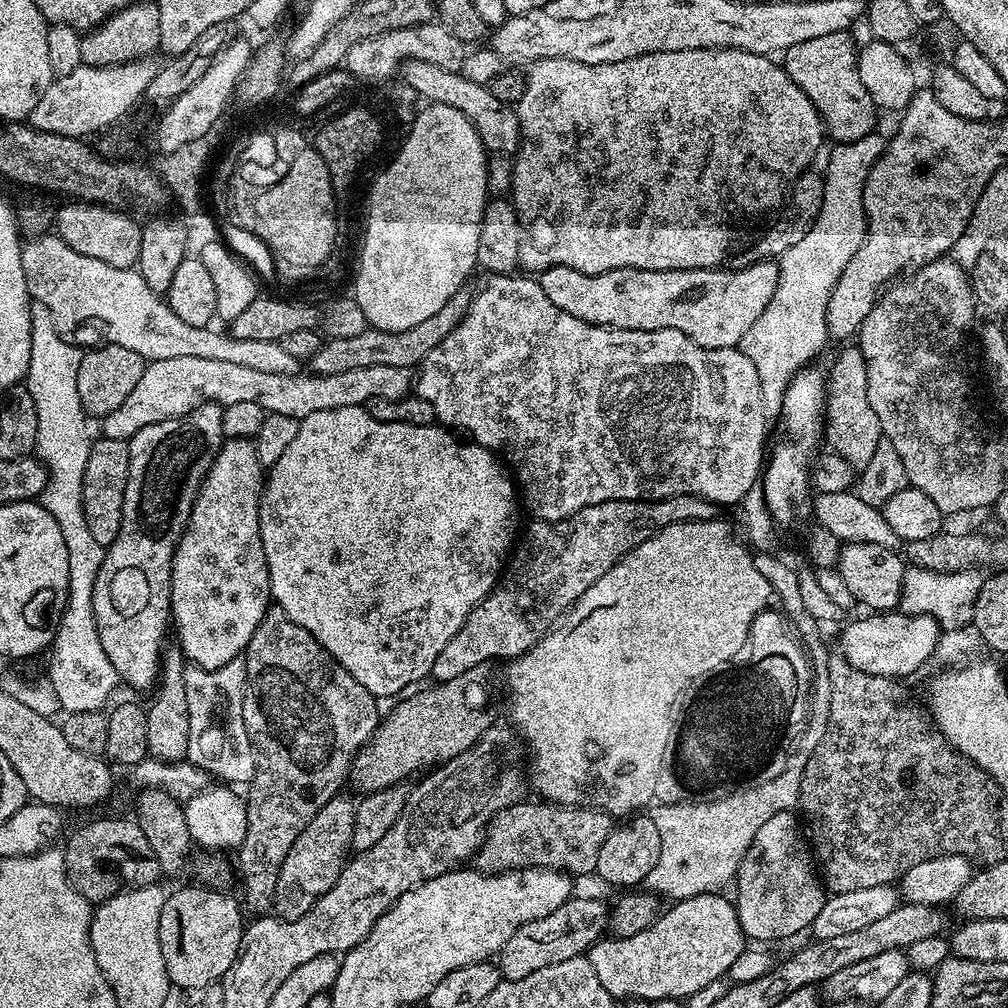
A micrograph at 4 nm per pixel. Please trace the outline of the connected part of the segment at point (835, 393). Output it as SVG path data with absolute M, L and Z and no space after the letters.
M844 346L836 361L826 372L824 394L824 435L827 447L842 454L854 470L863 470L882 438L878 414L870 406L870 394L866 394L866 358L862 358L859 346Z

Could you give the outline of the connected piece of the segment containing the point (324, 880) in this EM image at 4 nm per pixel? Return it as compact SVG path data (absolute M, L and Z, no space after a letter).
M341 794L326 802L294 840L289 853L283 859L278 870L276 892L271 901L271 907L279 919L293 920L306 914L340 877L351 849L356 813L355 801L346 796Z

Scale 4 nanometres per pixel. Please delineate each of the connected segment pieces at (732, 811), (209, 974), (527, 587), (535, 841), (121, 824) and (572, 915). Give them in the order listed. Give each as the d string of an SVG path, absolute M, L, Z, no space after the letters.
M811 735L802 750L793 754L789 760L788 769L784 772L784 780L774 778L770 782L762 782L762 786L738 790L721 800L689 800L687 804L661 803L660 809L657 812L653 811L651 817L654 826L658 826L658 834L662 838L662 854L658 854L658 862L654 870L646 874L643 887L649 892L655 892L661 898L669 896L669 901L675 902L707 892L719 893L723 889L720 888L723 884L731 885L737 877L739 864L746 857L746 852L750 850L758 830L774 814L795 809L799 805L802 772L806 770L806 762L810 754L814 754L819 741L819 735Z
M200 886L204 888L180 888L176 893L169 895L162 906L162 918L158 918L158 942L162 946L162 958L166 958L166 974L168 975L169 985L180 987L180 990L197 988L198 986L210 986L217 982L223 981L226 973L230 970L230 966L236 961L237 954L240 953L240 943L244 937L244 929L246 927L246 919L240 913L242 904L235 895L227 896L224 892L215 892L212 886Z
M684 494L662 500L607 500L594 506L586 506L565 520L553 522L533 519L532 525L523 529L495 588L466 617L462 622L462 630L458 630L458 634L454 634L450 642L446 642L442 654L434 658L431 679L439 682L458 678L458 674L466 674L466 670L474 670L474 666L479 664L497 662L496 660L515 660L517 656L533 648L546 633L551 632L557 621L569 608L576 605L578 598L582 598L582 594L586 594L586 590L590 590L594 582L598 582L598 578L602 578L602 574L606 574L606 570L610 570L630 550L646 542L646 538L678 522L710 520L713 516L714 505L711 502L703 500L700 496Z
M521 802L498 813L488 823L474 864L481 872L512 872L516 868L552 868L579 878L595 873L598 850L612 832L614 817L601 808L578 808L573 804Z
M135 819L128 820L92 820L89 824L84 824L72 837L67 837L68 844L63 845L64 861L66 862L66 878L90 902L99 902L108 899L113 892L117 891L118 884L112 881L112 876L108 872L103 872L103 868L113 868L122 879L125 885L133 888L146 888L157 883L156 879L161 879L162 873L158 862L154 858L154 850L150 850L150 842L146 842L146 834L136 825Z
M576 894L565 904L558 906L554 914L546 914L546 918L526 922L521 928L514 930L514 934L510 934L510 942L506 942L506 946L502 946L498 954L501 977L506 980L526 978L526 974L534 974L534 970L566 962L566 958L585 955L608 932L609 911L607 903L604 905L592 896Z

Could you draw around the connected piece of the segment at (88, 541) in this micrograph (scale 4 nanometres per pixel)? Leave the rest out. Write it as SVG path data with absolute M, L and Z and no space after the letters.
M32 300L30 306L30 366L26 383L30 390L30 398L34 398L34 410L38 410L38 438L36 439L35 455L43 460L48 468L48 481L44 487L42 503L50 514L54 514L54 522L62 526L62 538L66 541L66 554L70 558L70 586L68 601L64 607L60 626L56 629L56 639L50 645L52 665L48 668L47 679L57 695L59 707L65 713L95 712L103 709L104 703L112 696L112 691L118 685L118 677L114 666L110 666L110 658L106 658L106 650L102 650L102 642L98 638L96 619L92 613L92 591L94 578L98 574L98 566L102 566L104 548L98 546L97 540L90 534L90 526L86 526L86 514L82 510L82 478L86 478L86 458L90 458L93 437L88 436L89 417L82 406L82 398L78 398L78 366L82 362L84 352L71 344L71 339L65 338L56 331L54 318L50 318L50 310L42 306L42 302Z

